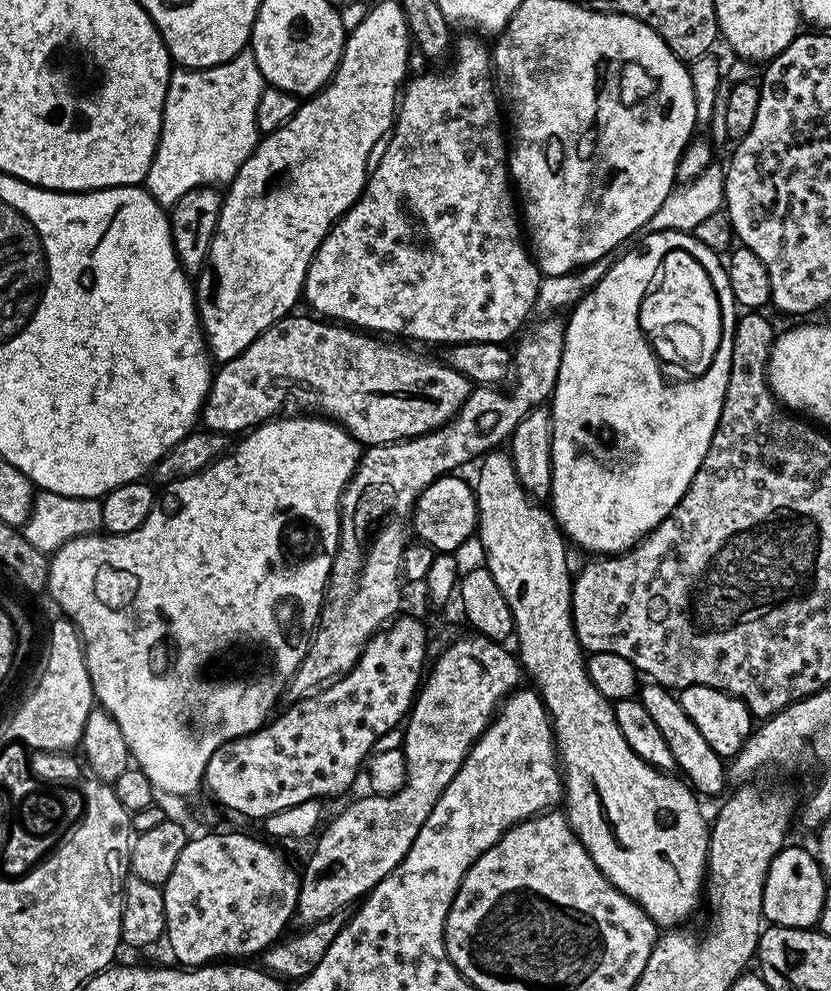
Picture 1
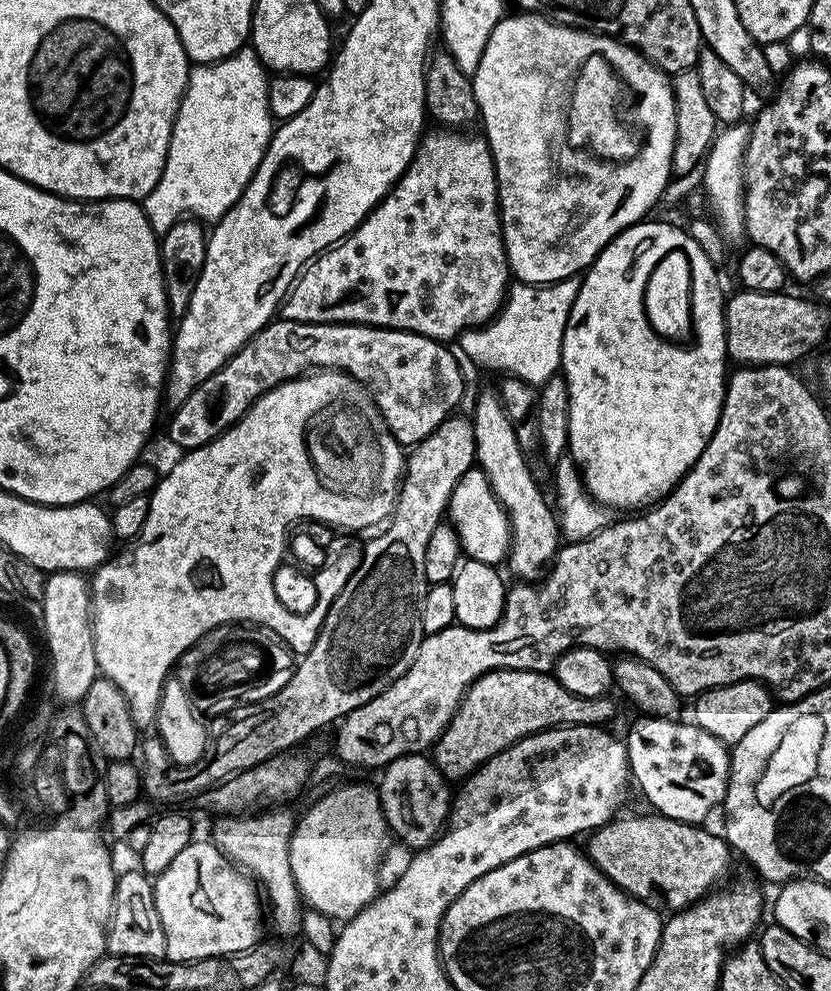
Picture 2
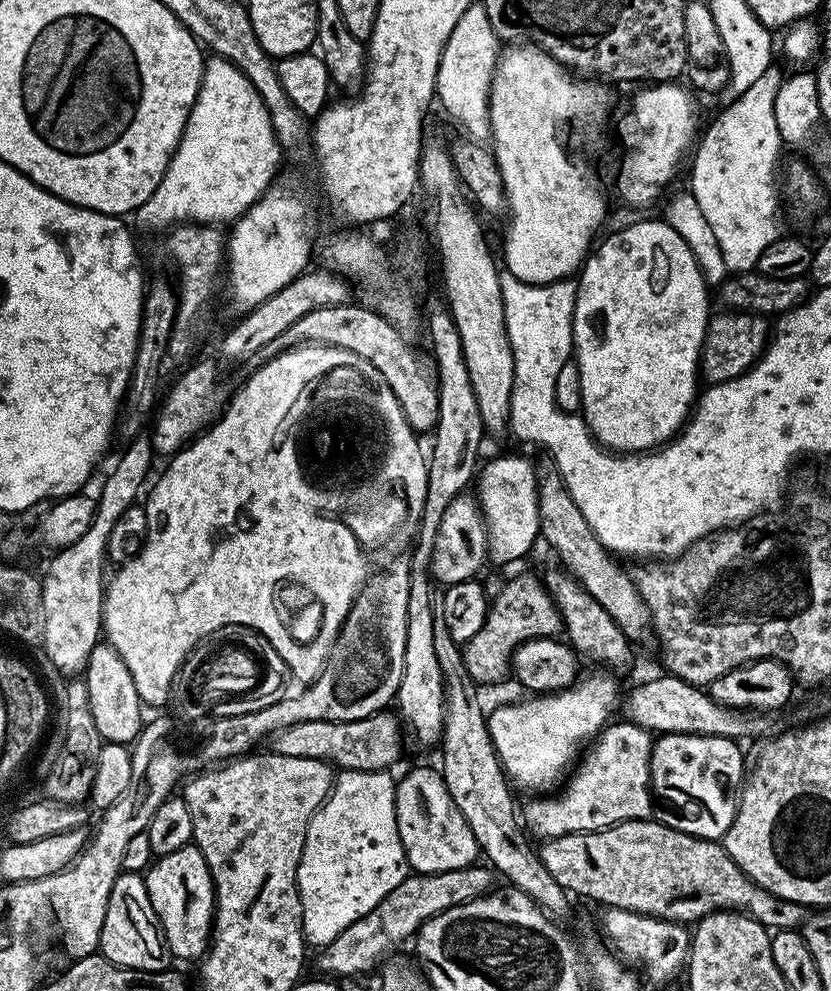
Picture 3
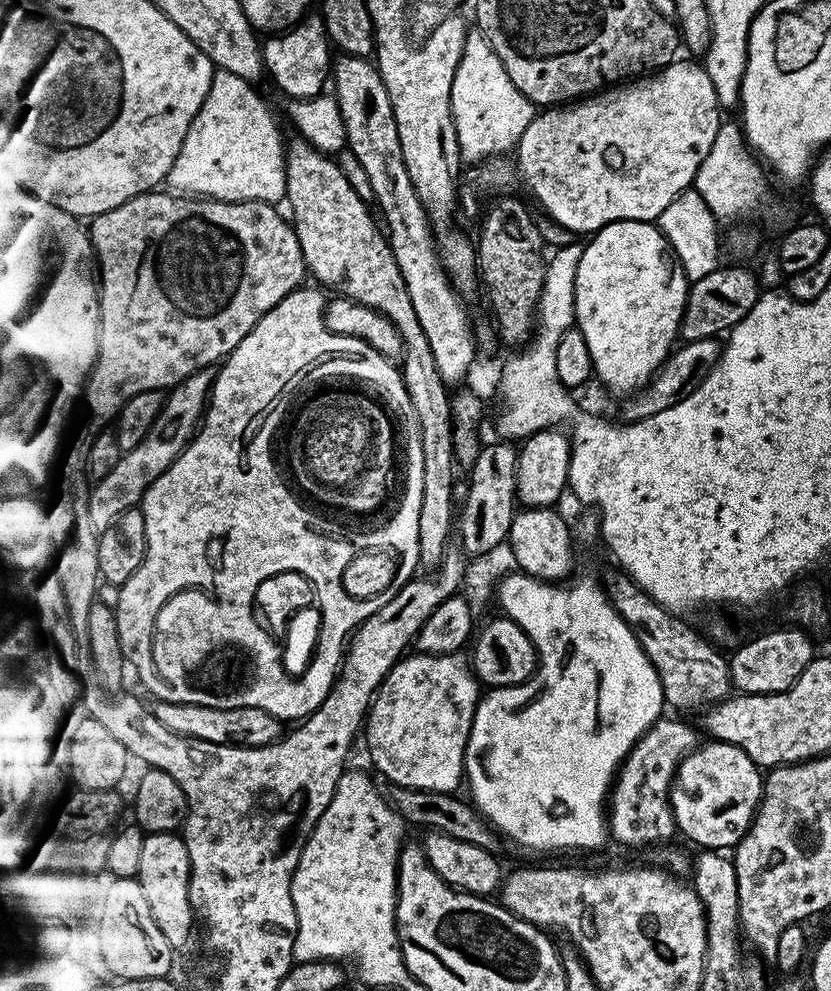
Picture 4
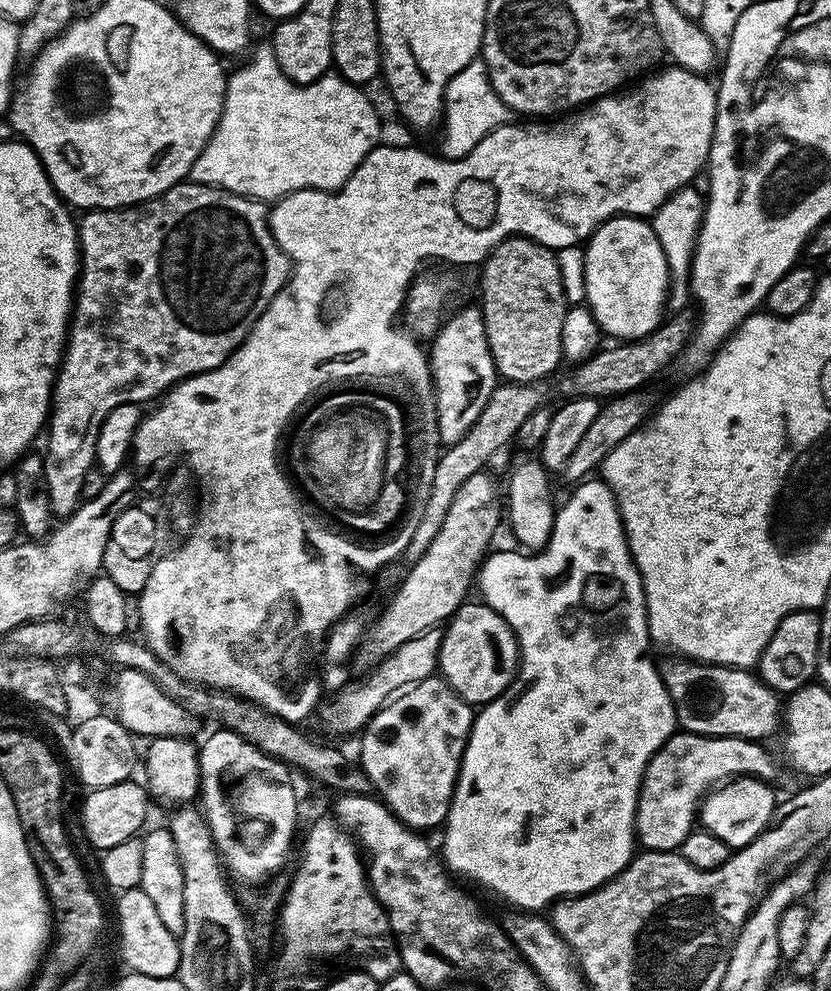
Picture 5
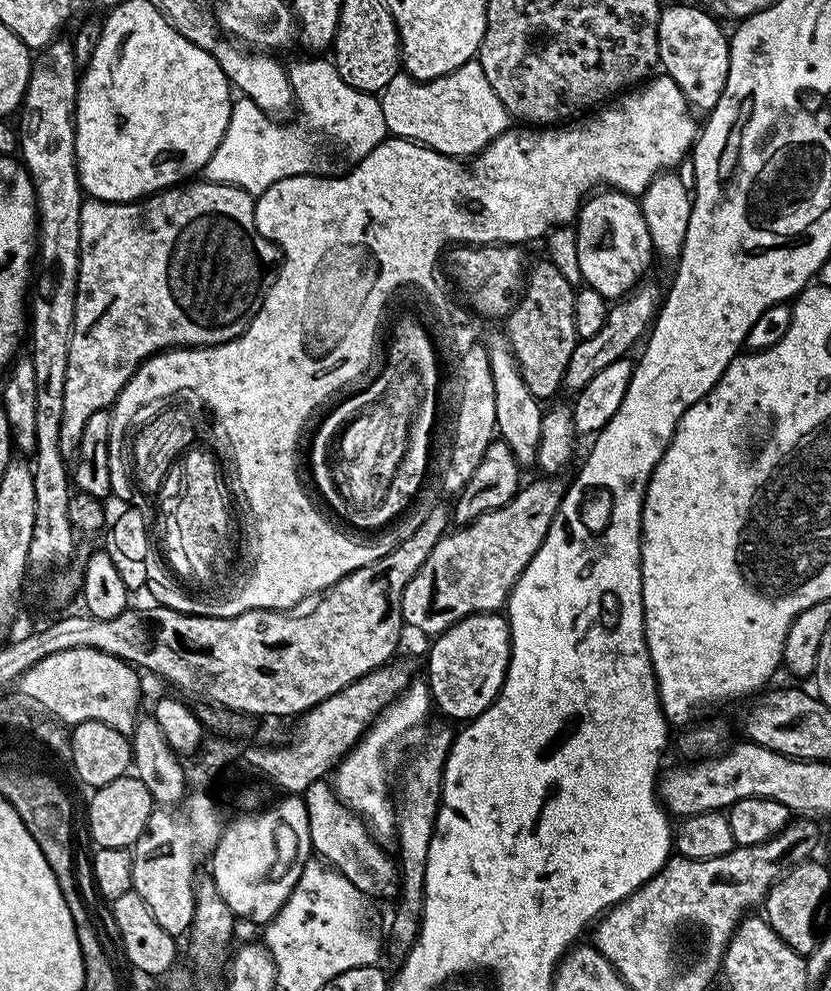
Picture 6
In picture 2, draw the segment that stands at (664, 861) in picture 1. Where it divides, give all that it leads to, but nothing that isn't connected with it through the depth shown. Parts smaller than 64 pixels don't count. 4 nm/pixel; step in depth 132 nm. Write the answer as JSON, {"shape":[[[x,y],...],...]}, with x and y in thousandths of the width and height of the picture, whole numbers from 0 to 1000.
{"shape":[[[600,395],[582,396],[573,404],[573,413],[566,416],[573,443],[572,467],[582,476],[599,507],[611,518],[616,532],[616,550],[611,552],[609,570],[626,587],[645,587],[669,564],[676,552],[676,538],[665,510],[655,506],[655,496],[645,489],[635,473],[637,461],[623,450],[623,442],[609,414],[602,408]]]}

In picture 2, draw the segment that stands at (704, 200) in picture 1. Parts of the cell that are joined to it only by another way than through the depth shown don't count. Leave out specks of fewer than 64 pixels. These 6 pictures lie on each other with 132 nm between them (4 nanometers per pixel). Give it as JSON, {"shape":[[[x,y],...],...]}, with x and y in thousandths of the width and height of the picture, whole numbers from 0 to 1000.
{"shape":[[[692,277],[669,287],[617,286],[597,320],[579,330],[554,336],[551,348],[578,371],[603,371],[603,376],[622,379],[634,387],[655,387],[675,374],[676,341],[696,301],[698,284],[699,280]]]}

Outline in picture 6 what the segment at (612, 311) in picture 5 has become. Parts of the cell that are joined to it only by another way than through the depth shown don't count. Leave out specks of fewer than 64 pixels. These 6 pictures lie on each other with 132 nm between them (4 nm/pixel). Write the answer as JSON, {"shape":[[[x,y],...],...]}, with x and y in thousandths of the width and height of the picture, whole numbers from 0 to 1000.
{"shape":[[[722,192],[709,197],[698,207],[691,229],[696,270],[699,284],[706,290],[740,305],[776,282],[779,274],[775,273],[783,268],[787,253],[770,207],[762,199],[740,192]]]}

